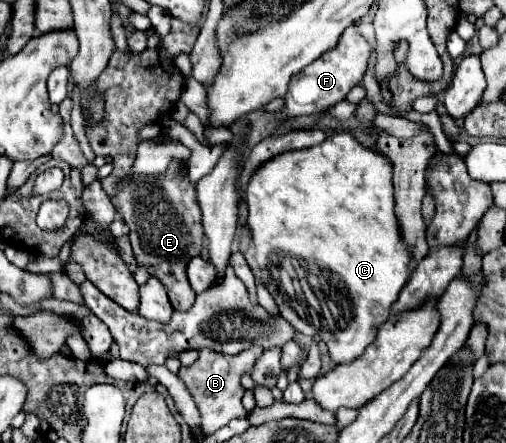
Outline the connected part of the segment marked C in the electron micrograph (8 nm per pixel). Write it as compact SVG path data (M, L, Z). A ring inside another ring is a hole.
M341 131L341 133L335 133L335 135L327 137L323 143L319 143L319 145L315 145L315 147L307 147L307 149L299 149L299 151L285 151L285 153L279 153L279 155L267 159L265 163L261 163L261 165L251 173L249 183L247 183L247 187L245 187L245 203L247 203L247 211L249 211L249 215L247 215L247 231L251 233L251 245L249 245L247 251L245 251L245 259L247 259L249 267L251 267L253 273L263 281L263 285L269 289L269 293L271 293L273 299L277 301L279 311L281 311L281 317L287 319L293 327L297 327L297 329L299 329L301 333L305 333L305 335L315 335L315 329L317 329L317 335L321 337L321 341L327 343L329 355L331 355L331 359L333 359L335 363L349 363L349 361L353 361L355 357L359 357L359 355L365 351L365 347L367 347L369 343L373 343L379 325L389 319L389 307L395 303L395 297L399 295L399 291L403 289L403 285L407 283L407 277L409 277L409 273L407 273L409 249L407 249L407 245L405 245L405 243L401 241L401 237L399 237L399 225L397 225L395 211L393 211L393 181L391 181L391 177L393 177L393 165L391 165L391 161L387 161L383 155L373 153L371 149L359 145L349 133ZM279 252L283 255L291 255L291 257L301 257L301 259L307 259L307 261L315 261L321 269L327 269L327 271L333 271L335 275L339 275L339 279L345 283L345 297L349 299L349 307L337 307L337 313L331 311L331 317L317 317L317 327L315 327L309 319L299 317L299 315L295 313L295 309L291 307L289 299L283 295L283 291L279 289L279 285L275 285L275 281L271 279L271 273L269 273L269 257L271 257L271 253Z

